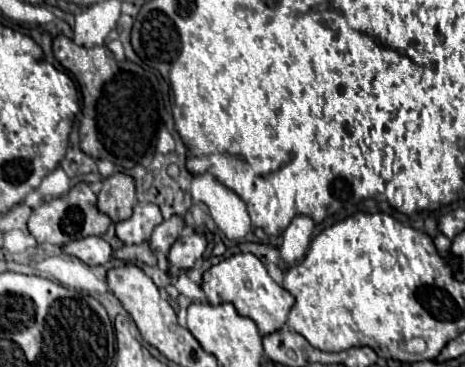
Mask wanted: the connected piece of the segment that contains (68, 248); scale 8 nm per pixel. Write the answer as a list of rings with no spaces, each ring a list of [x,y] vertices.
[[[88,236],[88,238],[80,238],[74,242],[68,242],[62,248],[66,254],[80,258],[82,262],[86,262],[88,266],[98,266],[98,264],[106,264],[112,256],[112,248],[106,240],[102,240],[100,236]]]

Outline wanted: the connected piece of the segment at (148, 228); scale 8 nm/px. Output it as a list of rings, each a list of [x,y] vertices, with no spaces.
[[[136,204],[134,214],[128,220],[116,224],[116,236],[124,244],[148,242],[150,234],[162,220],[162,212],[156,204]]]

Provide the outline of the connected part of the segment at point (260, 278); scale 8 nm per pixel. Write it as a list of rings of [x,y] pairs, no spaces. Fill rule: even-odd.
[[[234,254],[216,266],[208,268],[202,276],[202,290],[208,298],[210,304],[222,304],[222,302],[232,302],[238,310],[238,314],[248,316],[256,322],[260,334],[270,334],[280,330],[286,324],[286,316],[290,308],[294,306],[294,296],[284,290],[280,284],[276,284],[266,266],[256,258],[254,254]]]

